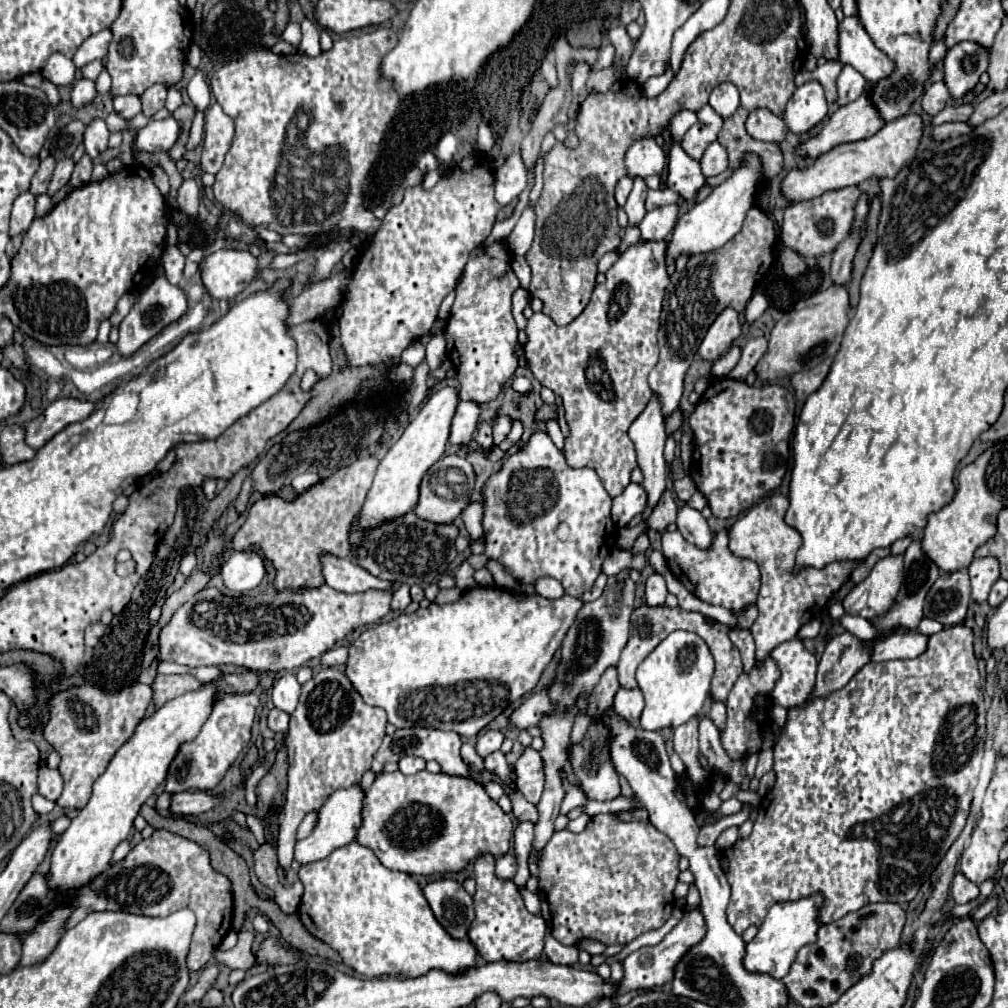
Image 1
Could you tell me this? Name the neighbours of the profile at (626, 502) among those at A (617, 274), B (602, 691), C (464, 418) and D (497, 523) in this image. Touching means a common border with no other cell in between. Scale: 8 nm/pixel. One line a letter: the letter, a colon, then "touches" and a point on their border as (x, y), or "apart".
A: touches (623, 489)
B: apart
C: apart
D: touches (611, 516)

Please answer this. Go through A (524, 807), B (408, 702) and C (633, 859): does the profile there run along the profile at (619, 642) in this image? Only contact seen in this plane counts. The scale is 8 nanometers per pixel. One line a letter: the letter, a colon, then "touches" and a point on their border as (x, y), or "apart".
A: touches (538, 814)
B: touches (571, 625)
C: touches (547, 842)

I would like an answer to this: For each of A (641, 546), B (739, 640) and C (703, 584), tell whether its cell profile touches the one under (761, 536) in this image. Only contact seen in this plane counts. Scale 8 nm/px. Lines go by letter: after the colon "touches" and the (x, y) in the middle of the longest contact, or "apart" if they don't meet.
A: apart
B: touches (754, 647)
C: touches (747, 559)

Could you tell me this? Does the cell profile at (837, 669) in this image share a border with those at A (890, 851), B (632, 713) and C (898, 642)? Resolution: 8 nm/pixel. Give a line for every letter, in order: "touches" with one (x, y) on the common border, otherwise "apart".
A: touches (843, 686)
B: apart
C: touches (869, 650)

